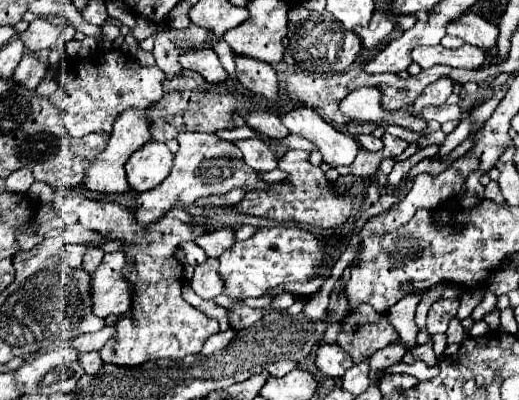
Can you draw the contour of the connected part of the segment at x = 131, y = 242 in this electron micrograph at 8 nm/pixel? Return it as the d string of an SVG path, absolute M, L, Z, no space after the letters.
M33 183L29 187L29 199L53 203L59 213L75 213L85 229L99 231L113 241L125 241L125 255L135 259L135 267L125 269L129 281L135 285L135 299L131 307L133 315L127 315L115 323L117 333L99 351L103 363L143 365L157 359L179 361L185 355L199 353L207 337L219 331L219 323L217 319L211 319L205 313L197 311L181 297L183 265L175 259L175 249L185 241L195 241L197 237L209 233L213 227L187 225L171 217L163 217L159 219L159 223L151 223L151 227L139 227L139 223L135 223L133 207L125 207L113 201L91 199L85 193L87 191L83 191L83 185L65 191L53 189L47 183Z

